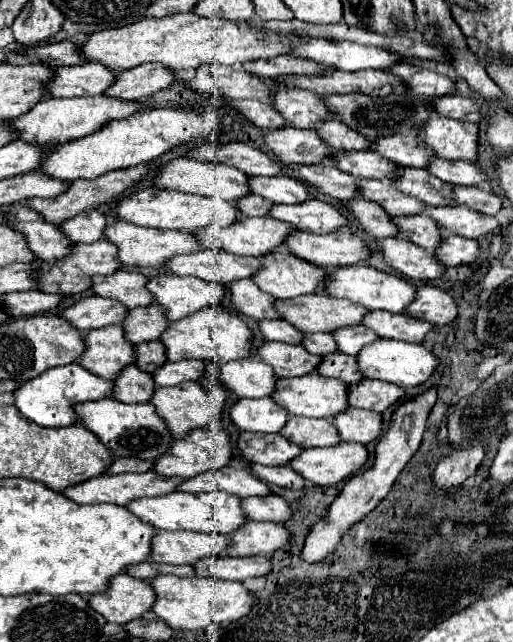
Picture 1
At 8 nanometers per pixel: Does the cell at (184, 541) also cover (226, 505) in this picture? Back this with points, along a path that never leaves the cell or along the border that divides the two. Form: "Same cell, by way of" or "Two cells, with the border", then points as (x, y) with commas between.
Two cells, with the border (157, 531), (165, 530), (166, 532), (177, 532), (178, 530), (183, 530), (188, 532), (198, 532), (199, 534), (231, 535)

